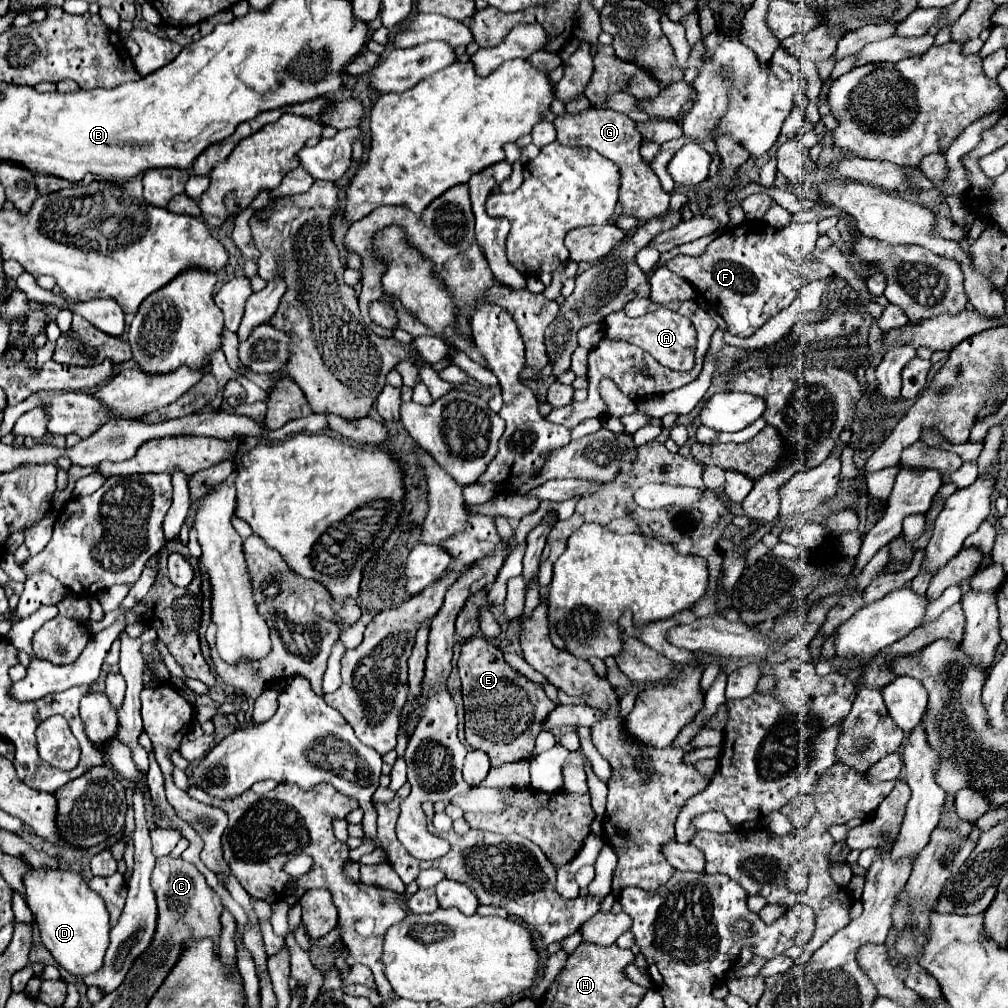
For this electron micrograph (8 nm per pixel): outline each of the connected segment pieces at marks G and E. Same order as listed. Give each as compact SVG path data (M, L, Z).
M589 108L581 114L565 114L559 116L555 122L557 128L557 142L563 146L589 146L595 148L599 154L607 156L615 164L619 164L621 170L621 190L619 190L619 202L623 204L623 214L635 216L639 220L649 220L655 216L661 216L669 208L671 194L661 188L659 178L655 172L643 162L639 154L641 146L641 134L635 126L635 122L621 114L613 112L609 108Z
M473 636L459 644L459 676L463 682L463 704L465 704L465 740L471 748L483 750L491 758L491 766L501 766L505 762L523 760L531 754L535 746L535 738L541 732L541 724L547 714L555 708L555 704L545 696L543 686L531 682L529 678L517 674L505 660L503 652L491 644L485 636Z

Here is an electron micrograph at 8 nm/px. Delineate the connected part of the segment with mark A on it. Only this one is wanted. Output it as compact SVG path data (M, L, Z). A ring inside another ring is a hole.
M659 308L657 312L651 312L651 314L641 316L641 318L627 318L627 316L611 314L605 318L605 334L609 338L623 338L623 340L643 348L655 360L659 360L663 366L667 366L671 370L687 372L695 364L695 342L697 342L695 326L685 316L675 314L671 310L665 310L665 308ZM637 320L641 324L637 324Z

